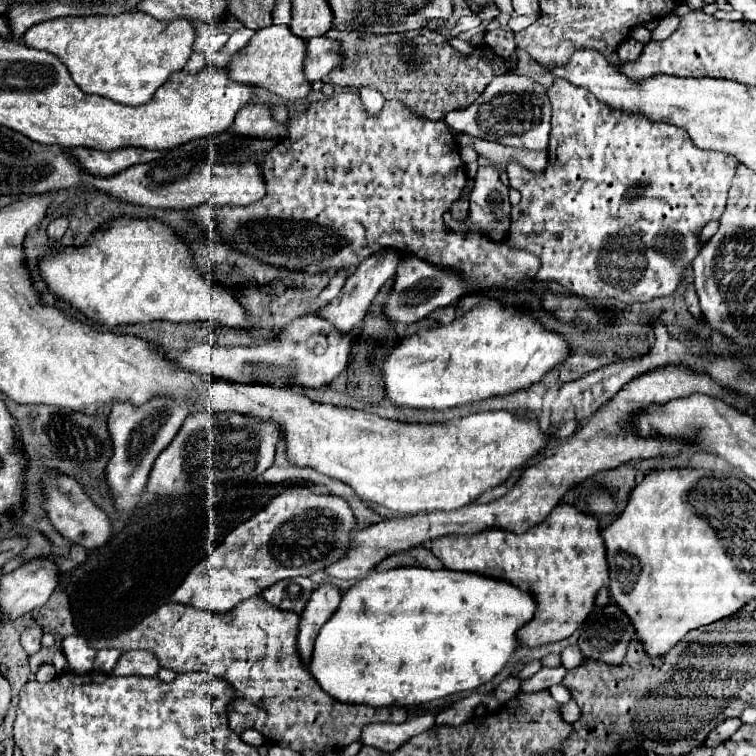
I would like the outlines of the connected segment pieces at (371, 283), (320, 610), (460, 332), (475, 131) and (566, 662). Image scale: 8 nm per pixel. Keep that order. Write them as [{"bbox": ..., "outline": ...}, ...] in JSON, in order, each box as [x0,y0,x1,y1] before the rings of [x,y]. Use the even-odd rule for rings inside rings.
[{"bbox":[319,250,401,332],"outline":[[[385,250],[383,254],[377,254],[377,256],[371,256],[371,258],[363,260],[363,262],[357,266],[357,270],[345,280],[339,296],[333,298],[325,308],[319,310],[319,316],[325,318],[325,320],[329,320],[329,322],[331,322],[337,330],[341,330],[341,332],[349,332],[351,328],[359,326],[359,324],[363,322],[369,306],[371,306],[371,300],[373,300],[375,294],[379,292],[379,288],[395,274],[399,260],[401,260],[401,258],[399,258],[397,254],[393,254],[391,250]]]},{"bbox":[297,584,341,666],"outline":[[[321,584],[319,588],[313,590],[303,614],[301,614],[301,624],[299,624],[299,634],[297,634],[297,652],[301,656],[301,662],[307,666],[313,650],[313,642],[327,618],[335,612],[335,606],[339,606],[341,592],[337,586],[331,584]]]},{"bbox":[373,300,569,410],"outline":[[[491,300],[481,302],[449,326],[439,324],[433,330],[419,330],[419,334],[401,340],[401,344],[391,352],[385,352],[385,356],[377,356],[373,360],[373,368],[385,380],[387,396],[393,402],[403,406],[443,410],[529,388],[531,384],[539,382],[547,374],[547,370],[551,370],[551,366],[563,362],[565,358],[569,358],[569,344],[565,342],[565,338],[553,332],[545,332],[531,314],[517,308],[505,308],[501,302]]]},{"bbox":[445,74,551,150],"outline":[[[499,74],[485,88],[485,92],[467,110],[455,110],[445,114],[445,122],[451,130],[463,132],[475,138],[493,140],[505,146],[523,146],[529,150],[545,150],[551,130],[551,104],[547,90],[533,78],[519,74]]]},{"bbox":[561,646,583,670],"outline":[[[567,646],[567,648],[561,652],[561,664],[563,664],[567,670],[577,668],[581,662],[583,662],[583,654],[579,652],[577,646]]]}]

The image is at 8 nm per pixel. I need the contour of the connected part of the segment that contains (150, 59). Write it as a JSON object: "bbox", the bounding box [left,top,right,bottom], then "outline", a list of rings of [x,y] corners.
{"bbox":[23,12,195,104],"outline":[[[145,12],[119,16],[67,16],[31,26],[23,42],[57,56],[85,94],[97,94],[119,104],[143,104],[153,98],[169,76],[181,70],[193,52],[195,30],[189,20],[183,26],[167,26]]]}

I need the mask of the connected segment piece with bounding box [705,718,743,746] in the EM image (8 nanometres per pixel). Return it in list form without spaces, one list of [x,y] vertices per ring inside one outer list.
[[[725,720],[725,722],[721,722],[709,736],[707,736],[707,746],[719,746],[721,742],[725,742],[733,732],[737,732],[739,728],[741,728],[741,720]]]

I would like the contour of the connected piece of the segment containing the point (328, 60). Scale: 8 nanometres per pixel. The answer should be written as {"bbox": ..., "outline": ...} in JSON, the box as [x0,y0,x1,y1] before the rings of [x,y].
{"bbox":[303,36,339,84],"outline":[[[325,36],[307,40],[307,52],[303,62],[303,74],[305,80],[311,84],[317,80],[323,80],[335,66],[339,66],[339,46],[331,42]]]}

